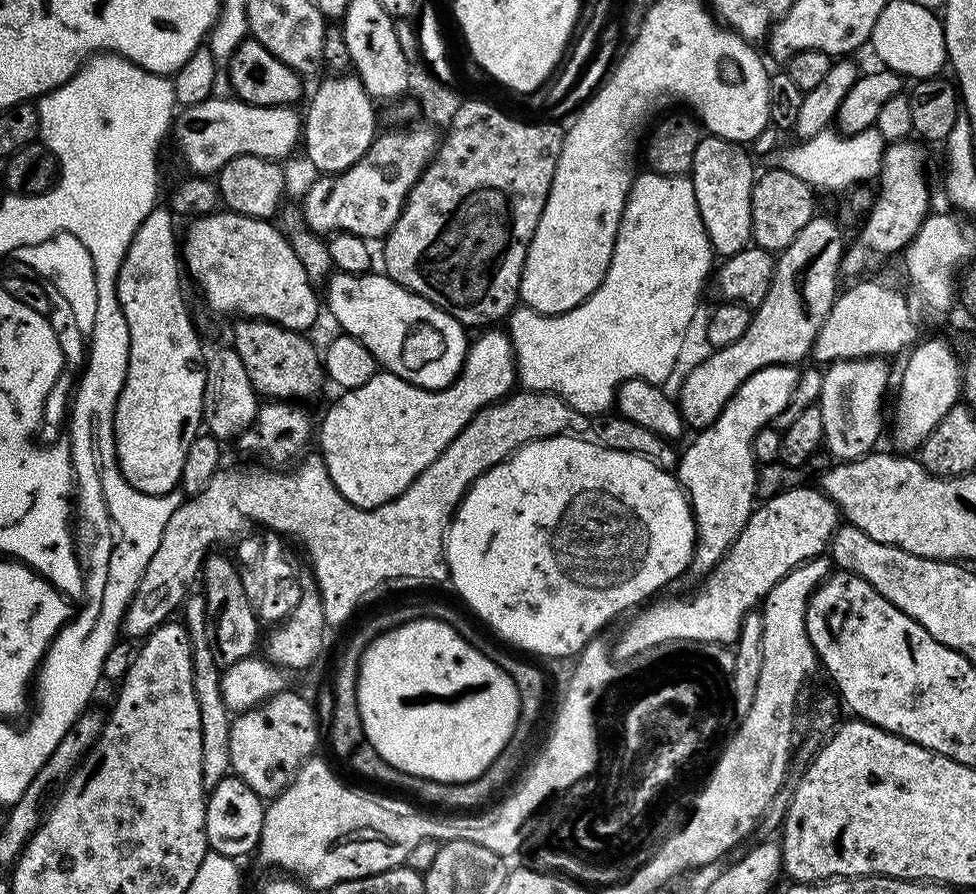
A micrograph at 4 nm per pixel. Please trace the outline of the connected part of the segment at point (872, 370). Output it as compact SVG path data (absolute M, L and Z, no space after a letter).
M859 356L856 360L838 360L823 369L818 406L822 410L824 448L836 462L857 460L877 447L884 428L884 395L894 372L887 359Z

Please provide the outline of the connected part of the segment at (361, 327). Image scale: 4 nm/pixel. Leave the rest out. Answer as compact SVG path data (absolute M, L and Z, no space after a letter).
M336 270L328 277L328 308L332 311L333 318L340 323L339 331L358 338L358 342L362 342L362 346L370 350L370 354L383 371L393 372L420 388L444 388L453 384L456 375L464 369L464 359L468 353L470 336L467 336L469 333L465 325L458 323L453 313L442 310L434 302L402 287L387 274L375 276L374 273L372 270L361 273Z

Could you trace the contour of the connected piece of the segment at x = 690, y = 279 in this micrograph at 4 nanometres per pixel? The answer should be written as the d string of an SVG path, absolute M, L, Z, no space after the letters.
M651 170L645 173L637 175L632 185L632 195L620 219L612 265L596 291L569 312L541 314L520 306L506 320L510 348L514 356L516 352L514 371L519 383L534 392L554 392L571 408L585 414L607 413L613 407L617 388L626 380L667 385L680 360L684 339L700 304L700 291L714 261L691 179L687 175L662 176Z

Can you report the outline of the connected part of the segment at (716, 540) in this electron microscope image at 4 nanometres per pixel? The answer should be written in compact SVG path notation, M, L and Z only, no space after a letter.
M775 364L758 370L738 388L734 398L730 398L716 421L707 428L699 429L692 445L685 452L679 453L678 479L688 494L696 519L696 554L692 557L691 567L697 568L700 574L707 574L716 567L716 563L726 555L730 545L736 541L738 534L752 517L752 499L756 496L756 468L758 469L756 451L752 449L752 444L758 433L769 427L778 414L782 414L786 402L790 402L790 394L794 394L794 386L798 386L800 373L799 367L790 364Z

